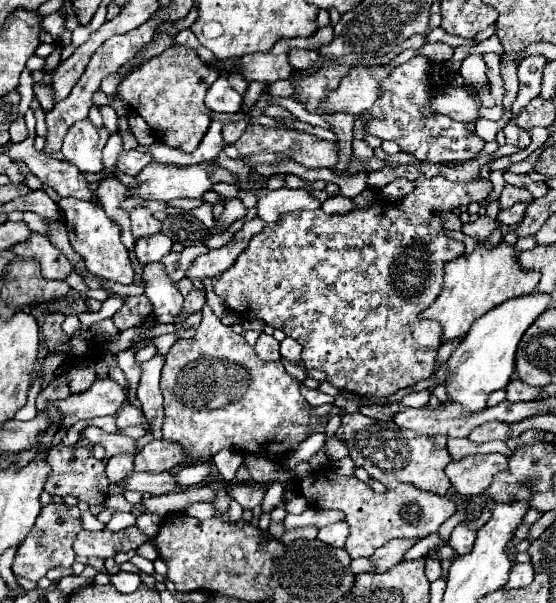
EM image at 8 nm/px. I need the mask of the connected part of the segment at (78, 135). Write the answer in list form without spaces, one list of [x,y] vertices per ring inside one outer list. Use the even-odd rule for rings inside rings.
[[[88,118],[74,124],[62,144],[62,154],[66,160],[82,172],[102,170],[102,148],[106,146],[110,132],[106,126],[94,126]]]

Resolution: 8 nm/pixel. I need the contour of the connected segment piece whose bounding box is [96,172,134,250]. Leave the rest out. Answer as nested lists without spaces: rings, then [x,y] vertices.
[[[108,172],[100,182],[98,182],[98,190],[96,194],[100,196],[100,202],[106,210],[106,214],[118,222],[122,226],[122,242],[126,248],[134,248],[134,238],[130,232],[130,218],[128,214],[122,210],[122,202],[126,198],[126,186],[118,180],[118,176],[114,172]]]

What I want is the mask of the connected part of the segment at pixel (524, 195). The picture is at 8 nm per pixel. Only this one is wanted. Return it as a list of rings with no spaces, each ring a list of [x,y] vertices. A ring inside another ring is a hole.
[[[506,184],[504,190],[502,190],[502,196],[500,196],[500,208],[510,208],[516,202],[528,202],[528,200],[532,200],[532,196],[530,196],[528,190]]]

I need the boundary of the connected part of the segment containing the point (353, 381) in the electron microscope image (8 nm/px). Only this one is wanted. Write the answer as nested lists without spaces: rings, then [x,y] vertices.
[[[436,176],[436,178],[418,178],[414,192],[408,194],[406,198],[398,200],[398,202],[376,202],[374,206],[368,206],[368,208],[354,208],[348,214],[326,214],[322,208],[282,214],[278,218],[278,222],[268,224],[258,236],[254,236],[250,240],[248,248],[238,256],[238,260],[232,268],[222,272],[222,276],[214,276],[214,280],[212,280],[214,294],[224,300],[224,306],[230,312],[244,314],[244,316],[250,314],[250,318],[260,318],[268,326],[278,328],[286,336],[298,340],[302,344],[302,364],[308,370],[310,368],[322,370],[328,376],[328,382],[334,384],[336,388],[340,388],[344,392],[358,394],[358,396],[372,396],[372,398],[390,396],[398,390],[412,388],[416,382],[430,378],[438,370],[436,354],[438,354],[438,348],[442,346],[442,328],[440,328],[440,324],[421,325],[420,314],[422,314],[422,310],[426,310],[436,300],[438,292],[442,292],[442,276],[444,276],[442,268],[446,262],[464,254],[464,242],[456,242],[456,240],[450,240],[448,236],[444,236],[444,228],[440,224],[440,218],[436,218],[434,212],[440,212],[440,210],[450,212],[452,208],[460,208],[460,206],[470,204],[470,202],[486,200],[490,194],[492,194],[492,182],[490,180],[478,178],[478,180],[470,180],[470,182],[450,182],[444,176]]]

